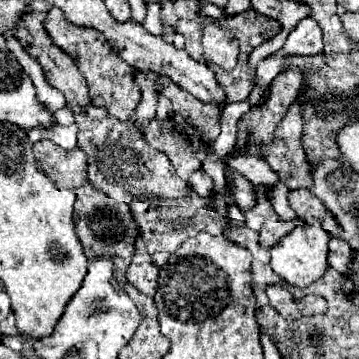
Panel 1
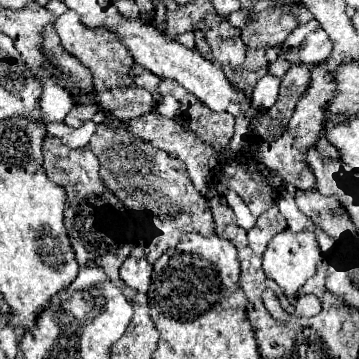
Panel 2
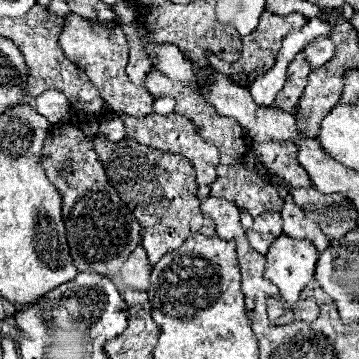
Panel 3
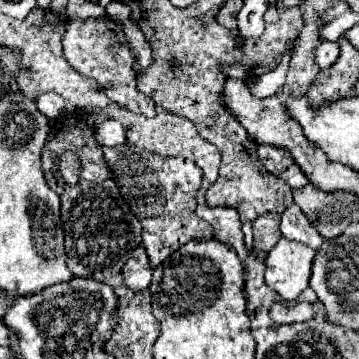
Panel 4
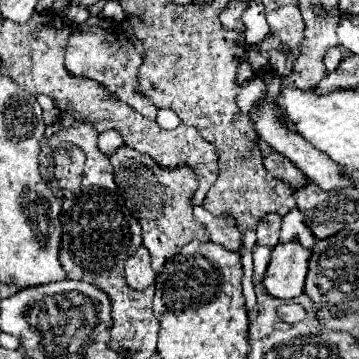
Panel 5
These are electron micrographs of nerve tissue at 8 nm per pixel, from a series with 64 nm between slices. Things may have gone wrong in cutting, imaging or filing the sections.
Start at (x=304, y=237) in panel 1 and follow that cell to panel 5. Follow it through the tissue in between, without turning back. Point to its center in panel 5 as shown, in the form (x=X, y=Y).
(x=285, y=278)

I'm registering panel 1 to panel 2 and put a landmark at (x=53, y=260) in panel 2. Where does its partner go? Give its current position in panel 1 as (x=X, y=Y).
(x=62, y=262)

